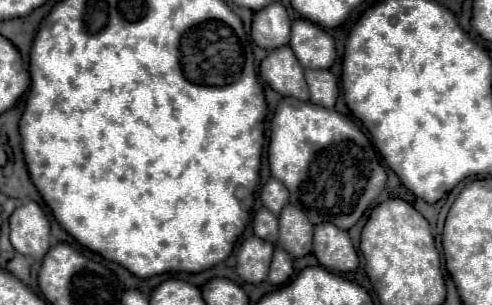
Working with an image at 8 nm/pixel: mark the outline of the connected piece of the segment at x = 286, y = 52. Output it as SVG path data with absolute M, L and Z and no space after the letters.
M282 46L272 50L260 62L260 76L268 82L278 94L292 96L298 100L308 100L308 86L304 80L304 68L294 58L290 46Z

